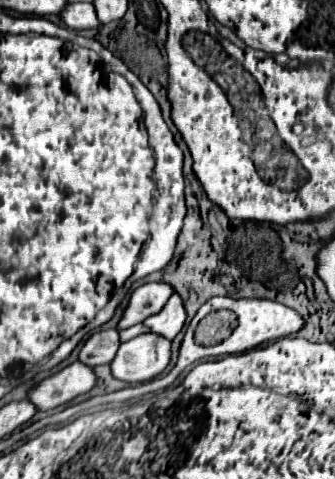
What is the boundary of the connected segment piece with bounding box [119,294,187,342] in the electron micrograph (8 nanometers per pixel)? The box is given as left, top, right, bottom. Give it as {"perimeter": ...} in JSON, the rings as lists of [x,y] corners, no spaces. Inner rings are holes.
{"perimeter":[[[173,294],[159,314],[149,316],[149,318],[147,318],[145,322],[141,322],[141,324],[135,324],[135,326],[131,326],[131,328],[121,330],[119,336],[121,336],[121,342],[127,342],[127,340],[131,340],[131,338],[135,338],[135,336],[139,336],[139,334],[155,332],[155,334],[161,334],[161,336],[173,340],[173,338],[181,332],[185,320],[187,320],[187,312],[185,312],[183,300],[181,300],[179,294]]]}

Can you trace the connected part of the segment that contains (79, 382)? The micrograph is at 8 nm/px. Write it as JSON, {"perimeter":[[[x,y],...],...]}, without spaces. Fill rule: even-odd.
{"perimeter":[[[77,360],[35,386],[29,392],[29,400],[33,400],[39,410],[53,410],[71,402],[75,396],[89,392],[95,384],[97,376],[93,368]]]}

